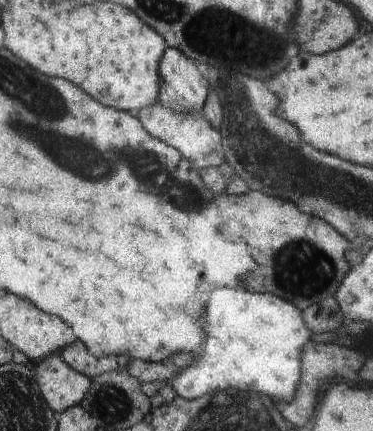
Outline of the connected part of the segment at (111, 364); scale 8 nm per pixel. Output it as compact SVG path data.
M75 341L71 346L58 354L73 370L95 378L101 373L114 372L120 365L122 369L128 365L128 357L100 356L92 354L82 341Z

